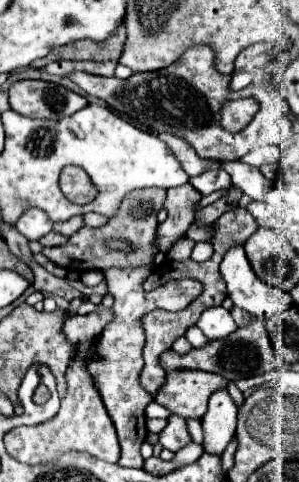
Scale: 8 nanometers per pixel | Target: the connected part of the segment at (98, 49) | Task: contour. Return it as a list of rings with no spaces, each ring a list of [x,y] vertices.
[[[123,24],[117,28],[113,36],[109,36],[105,42],[95,42],[95,40],[79,40],[79,42],[69,42],[65,46],[57,46],[53,52],[49,52],[45,58],[35,60],[31,66],[41,68],[51,60],[119,60],[121,56],[121,44],[125,42],[125,28]]]

